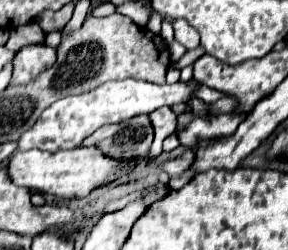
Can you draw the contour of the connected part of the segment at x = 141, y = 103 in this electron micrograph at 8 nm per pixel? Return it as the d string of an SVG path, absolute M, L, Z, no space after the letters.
M122 79L122 81L110 81L104 83L100 87L96 87L94 91L82 93L82 95L72 95L72 97L64 97L56 103L52 103L40 117L38 121L20 137L18 145L22 151L28 149L42 149L42 151L52 151L54 149L74 149L78 147L88 135L92 135L98 127L106 125L106 123L118 123L118 121L126 121L130 117L142 115L142 113L152 113L158 107L164 105L176 105L176 103L186 103L196 89L202 87L200 81L178 81L174 85L156 85L156 83L148 83L148 81L138 81L138 79Z

